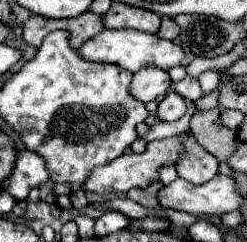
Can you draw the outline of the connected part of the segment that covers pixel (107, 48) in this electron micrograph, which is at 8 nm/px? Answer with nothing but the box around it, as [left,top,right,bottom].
[77,30,185,72]

